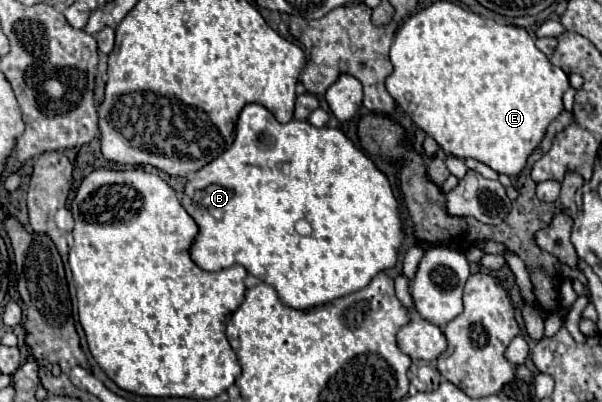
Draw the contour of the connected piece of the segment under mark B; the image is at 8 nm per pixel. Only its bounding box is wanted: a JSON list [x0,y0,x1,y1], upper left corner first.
[182,104,404,310]

